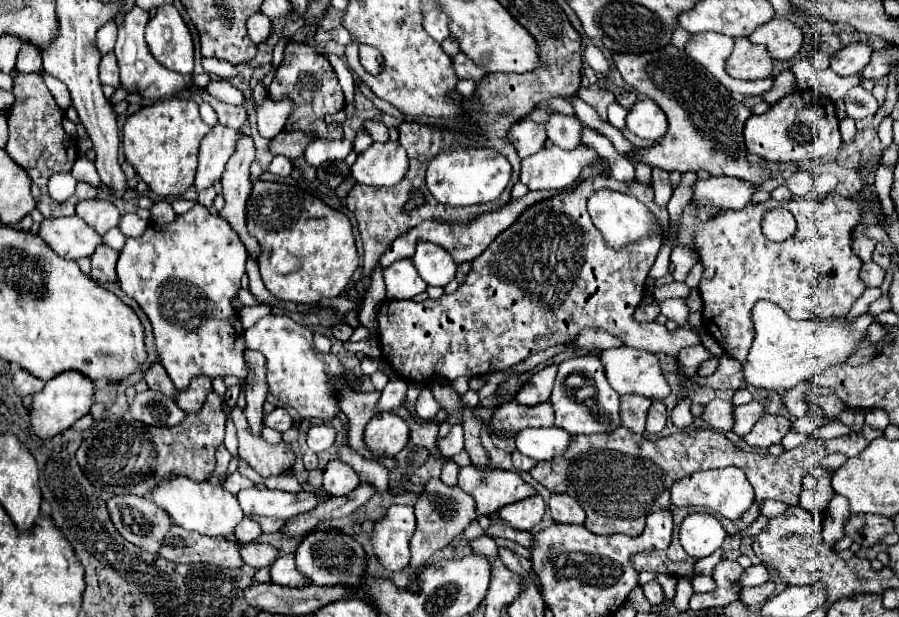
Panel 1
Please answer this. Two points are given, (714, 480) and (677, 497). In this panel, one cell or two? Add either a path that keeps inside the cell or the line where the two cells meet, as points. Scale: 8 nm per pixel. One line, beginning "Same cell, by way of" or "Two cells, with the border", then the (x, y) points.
Same cell, by way of (692, 484)

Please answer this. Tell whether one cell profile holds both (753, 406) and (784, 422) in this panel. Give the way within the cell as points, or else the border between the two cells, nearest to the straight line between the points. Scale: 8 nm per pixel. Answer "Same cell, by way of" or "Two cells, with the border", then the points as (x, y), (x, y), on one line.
Two cells, with the border (742, 437), (745, 437), (748, 433), (750, 433), (752, 427), (756, 424), (756, 421), (758, 421), (758, 419), (763, 414), (765, 414)

